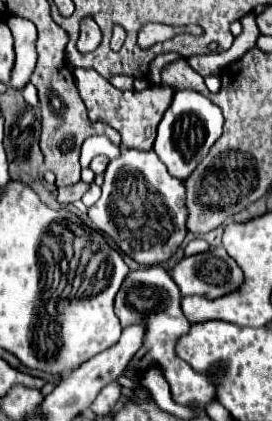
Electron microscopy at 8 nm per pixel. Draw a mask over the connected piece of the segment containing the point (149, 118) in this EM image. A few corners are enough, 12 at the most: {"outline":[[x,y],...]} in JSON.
{"outline":[[92,69],[74,79],[88,117],[112,125],[122,145],[152,149],[176,93],[152,85],[114,89]]}

